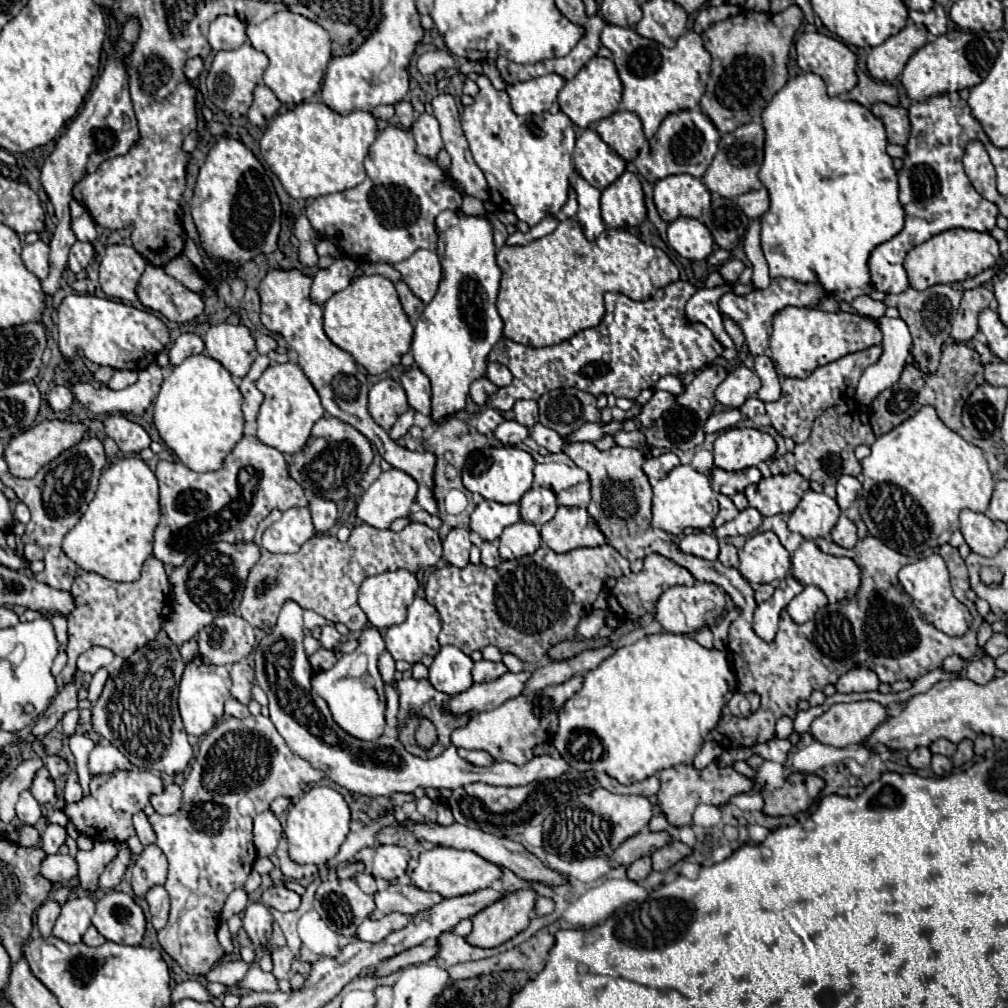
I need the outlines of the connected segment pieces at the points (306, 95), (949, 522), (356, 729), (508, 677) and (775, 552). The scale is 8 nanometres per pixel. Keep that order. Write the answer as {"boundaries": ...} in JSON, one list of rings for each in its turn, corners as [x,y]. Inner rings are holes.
{"boundaries":[[[[284,10],[276,12],[260,24],[248,26],[248,38],[256,50],[264,52],[270,58],[270,64],[264,72],[264,84],[276,94],[280,102],[300,104],[316,96],[316,92],[322,86],[326,66],[332,58],[330,36],[320,24],[300,14],[292,14],[290,10]]],[[[924,406],[912,418],[896,426],[892,432],[878,436],[870,450],[870,456],[862,460],[864,494],[858,506],[860,516],[874,538],[886,542],[886,546],[900,554],[918,556],[928,548],[946,544],[952,532],[960,528],[960,510],[968,508],[972,512],[984,512],[990,504],[994,478],[988,470],[988,462],[982,450],[974,444],[968,444],[962,436],[944,426],[944,422],[936,416],[936,410],[932,406]]],[[[364,628],[360,634],[358,650],[340,656],[332,668],[312,674],[312,690],[328,702],[336,724],[360,740],[378,740],[386,728],[386,692],[382,676],[378,672],[378,658],[384,652],[384,648],[386,646],[380,636],[380,630]]],[[[506,672],[504,676],[496,678],[494,682],[486,684],[472,684],[470,690],[454,694],[442,708],[450,714],[478,714],[484,710],[492,710],[502,702],[520,696],[524,682],[530,678],[530,672]]],[[[774,532],[756,534],[748,538],[742,550],[738,572],[750,584],[762,584],[784,578],[786,574],[790,574],[790,554],[780,544]]]]}

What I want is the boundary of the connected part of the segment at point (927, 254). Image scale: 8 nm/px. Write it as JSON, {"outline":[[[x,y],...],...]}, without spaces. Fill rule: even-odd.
{"outline":[[[956,228],[956,230],[946,230],[942,234],[936,234],[928,242],[912,248],[904,260],[904,268],[910,286],[916,290],[926,290],[934,284],[952,284],[952,282],[962,282],[966,278],[972,278],[982,270],[996,266],[998,258],[1000,258],[998,242],[988,232]]]}

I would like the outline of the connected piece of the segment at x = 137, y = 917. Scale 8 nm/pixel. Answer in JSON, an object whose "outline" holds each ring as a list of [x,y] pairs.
{"outline":[[[110,890],[96,900],[92,924],[106,940],[128,946],[138,946],[146,930],[144,910],[130,894],[120,890]]]}

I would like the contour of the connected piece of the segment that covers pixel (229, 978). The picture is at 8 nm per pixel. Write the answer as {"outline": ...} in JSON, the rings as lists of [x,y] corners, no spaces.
{"outline":[[[238,960],[238,962],[218,962],[210,972],[204,974],[204,978],[210,980],[210,982],[222,982],[226,986],[236,986],[236,982],[244,978],[244,974],[246,974],[246,970],[250,966],[252,964],[246,964],[244,960]]]}

